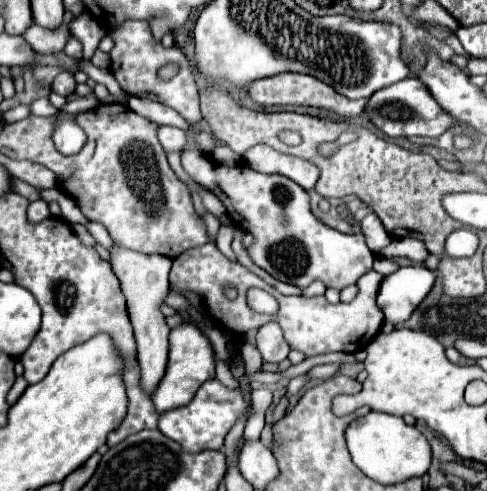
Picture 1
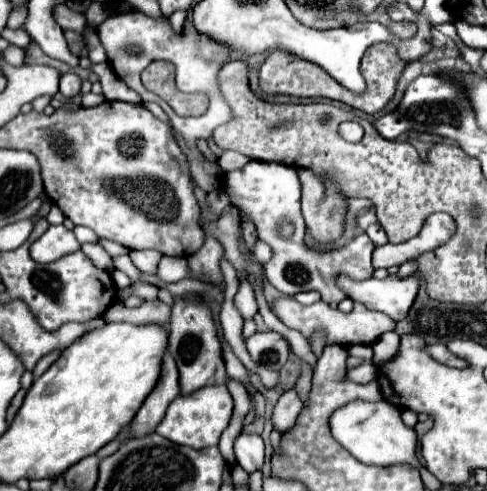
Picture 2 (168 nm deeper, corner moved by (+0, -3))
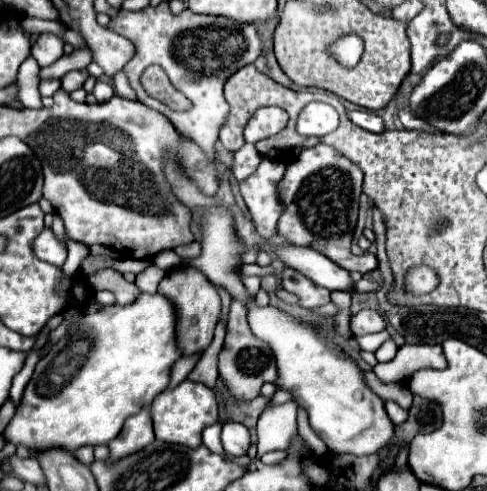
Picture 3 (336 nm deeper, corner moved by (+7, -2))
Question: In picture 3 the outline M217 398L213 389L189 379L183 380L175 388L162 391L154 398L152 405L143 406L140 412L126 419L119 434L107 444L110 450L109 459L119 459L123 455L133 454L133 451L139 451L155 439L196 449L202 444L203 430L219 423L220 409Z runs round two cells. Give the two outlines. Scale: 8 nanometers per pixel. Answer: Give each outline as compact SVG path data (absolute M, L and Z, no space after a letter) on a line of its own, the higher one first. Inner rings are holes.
M183 380L175 388L157 394L151 405L155 439L196 449L202 444L202 432L206 427L219 423L219 400L213 389L201 382Z
M151 405L143 406L140 412L129 416L123 424L119 434L110 440L109 459L119 459L123 455L133 454L141 447L148 446L155 440Z

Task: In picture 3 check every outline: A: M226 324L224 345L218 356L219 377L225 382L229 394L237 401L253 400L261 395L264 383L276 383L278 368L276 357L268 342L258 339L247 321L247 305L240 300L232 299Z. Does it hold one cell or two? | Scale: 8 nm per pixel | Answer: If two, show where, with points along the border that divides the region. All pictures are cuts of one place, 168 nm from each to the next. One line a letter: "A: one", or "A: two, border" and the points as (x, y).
A: one

